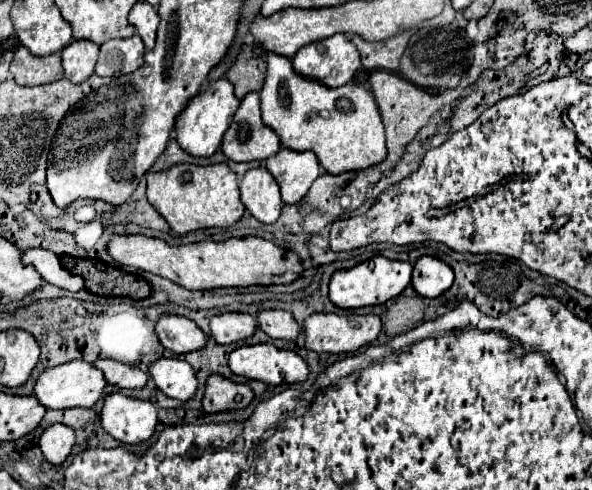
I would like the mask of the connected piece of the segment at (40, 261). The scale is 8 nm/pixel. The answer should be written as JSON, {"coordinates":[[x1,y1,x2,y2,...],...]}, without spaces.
{"coordinates":[[32,248,26,250,22,254,22,262,24,264,32,264,36,268,36,272,48,282,54,284,58,288,70,290,70,292,80,292,84,290,84,280,80,276,70,274,62,264,60,258,50,252,50,250,42,250,42,248]]}

